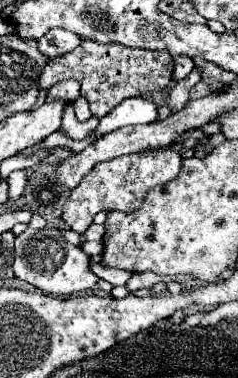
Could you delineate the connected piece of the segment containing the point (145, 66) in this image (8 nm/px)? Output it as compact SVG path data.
M82 41L74 51L48 59L38 77L40 89L50 89L62 79L74 79L80 83L80 95L90 103L90 111L96 119L108 115L118 103L128 97L140 97L144 93L158 93L172 81L172 57L168 51L142 51L122 47L118 43L102 45L94 41Z

